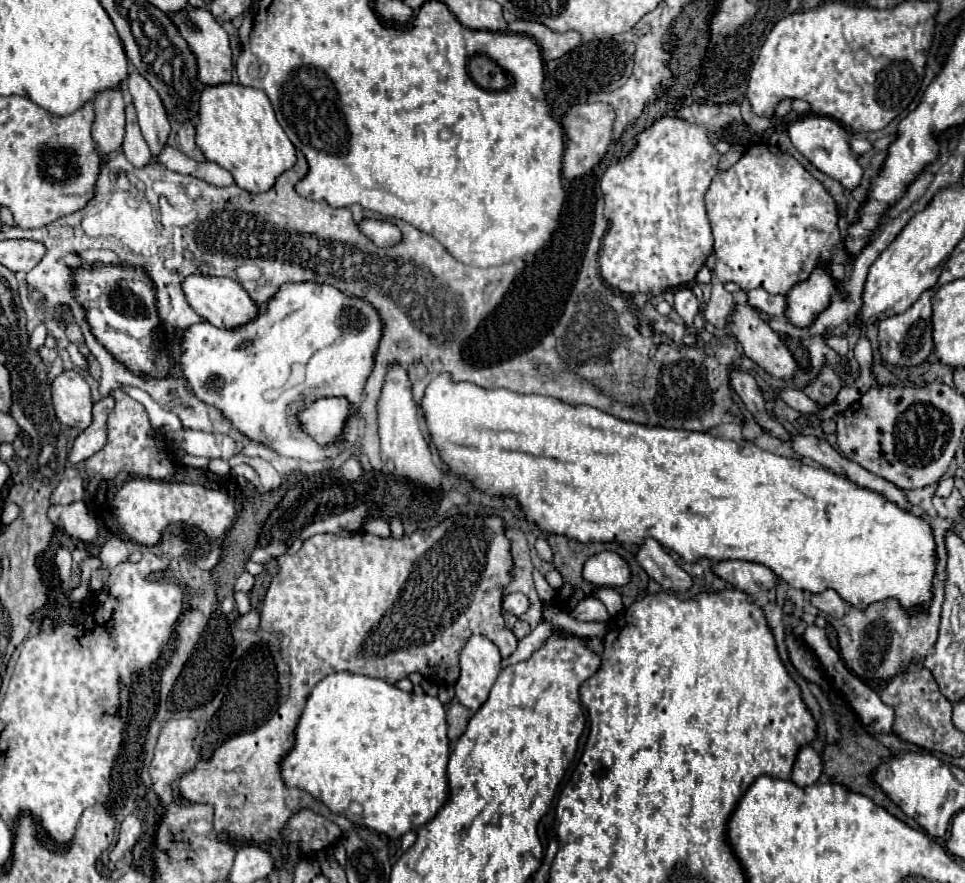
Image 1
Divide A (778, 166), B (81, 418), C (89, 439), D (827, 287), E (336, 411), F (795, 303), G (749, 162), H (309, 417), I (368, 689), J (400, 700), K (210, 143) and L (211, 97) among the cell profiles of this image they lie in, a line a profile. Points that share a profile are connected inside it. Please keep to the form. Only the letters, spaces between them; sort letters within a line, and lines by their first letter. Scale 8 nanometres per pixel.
A G
B
C
D F
E H
I J
K L

